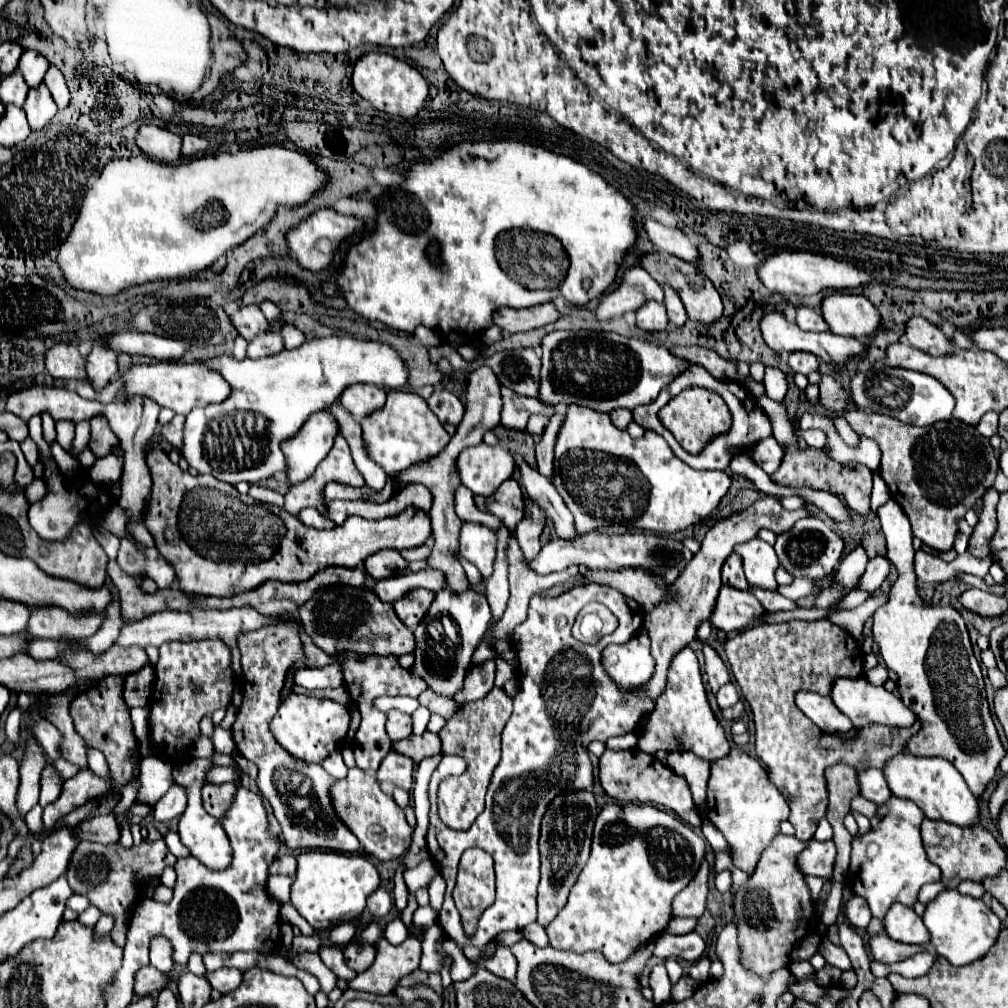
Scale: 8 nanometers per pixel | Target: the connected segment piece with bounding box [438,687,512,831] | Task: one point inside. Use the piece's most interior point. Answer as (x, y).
(474, 732)

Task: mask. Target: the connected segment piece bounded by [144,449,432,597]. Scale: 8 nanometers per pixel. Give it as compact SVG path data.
M154 449L148 453L146 463L150 467L152 475L152 497L144 511L144 523L150 529L150 533L156 539L158 551L176 567L180 587L186 593L194 595L216 595L216 597L232 597L240 591L250 591L262 585L264 581L276 579L284 583L298 583L310 579L314 573L318 573L324 567L358 567L368 555L380 551L380 549L412 549L418 545L424 545L428 537L432 535L430 515L422 509L408 507L404 513L398 513L394 517L386 517L380 521L368 521L364 517L350 517L340 527L334 527L330 531L318 531L312 527L306 527L298 517L290 515L286 509L278 509L278 517L286 525L286 533L282 537L280 549L266 561L212 561L210 557L202 557L198 551L194 551L180 535L178 531L178 511L182 497L188 493L188 489L202 485L202 477L192 477L188 471L182 473L182 469L176 463L170 463L166 453L160 449Z

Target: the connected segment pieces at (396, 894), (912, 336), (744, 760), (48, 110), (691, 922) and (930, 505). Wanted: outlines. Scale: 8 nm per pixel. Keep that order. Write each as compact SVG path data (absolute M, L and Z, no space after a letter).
M400 867L400 869L396 871L392 891L394 908L398 912L401 912L406 907L408 901L408 891L406 891L406 883L404 883L404 879L402 879L402 871L404 871L404 867Z
M910 317L906 321L904 337L908 339L908 343L912 347L922 349L922 351L926 351L930 355L946 355L946 353L954 353L956 351L950 345L948 335L944 335L940 329L936 329L924 317Z
M734 747L726 759L718 759L710 767L706 815L722 831L732 847L732 863L744 873L754 873L756 863L780 833L780 823L788 819L788 803L782 793L766 779L766 769L742 749Z
M44 83L30 89L28 99L24 103L24 111L28 115L28 123L34 131L42 129L56 115L56 111L58 111L56 103L54 103L54 99Z
M690 917L690 919L672 919L670 925L666 925L666 933L670 935L686 935L686 933L692 933L696 927L696 919Z
M850 411L846 421L860 435L878 441L882 449L880 473L888 485L890 497L898 501L912 523L912 533L922 543L948 551L958 535L958 519L980 501L992 487L998 473L996 453L976 427L962 421L914 427L880 413Z

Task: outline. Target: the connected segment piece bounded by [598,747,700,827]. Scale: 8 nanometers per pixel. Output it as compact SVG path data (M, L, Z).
M638 747L628 751L612 751L606 749L600 757L598 765L598 779L606 795L614 797L620 803L656 803L672 809L678 817L682 817L692 827L700 825L700 817L692 799L692 793L688 789L688 783L684 777L674 775L666 765L662 765L654 755L642 753Z

